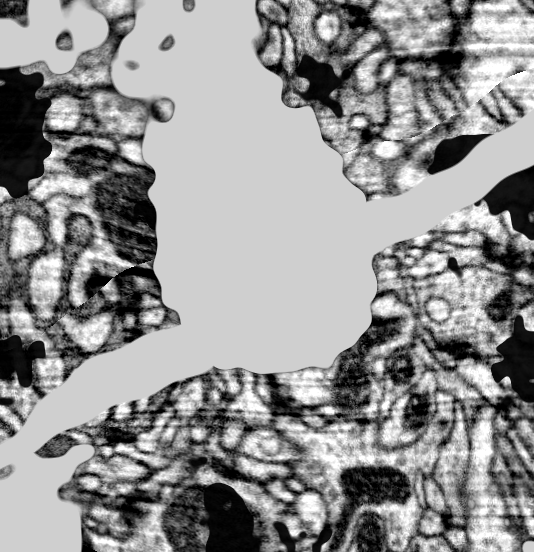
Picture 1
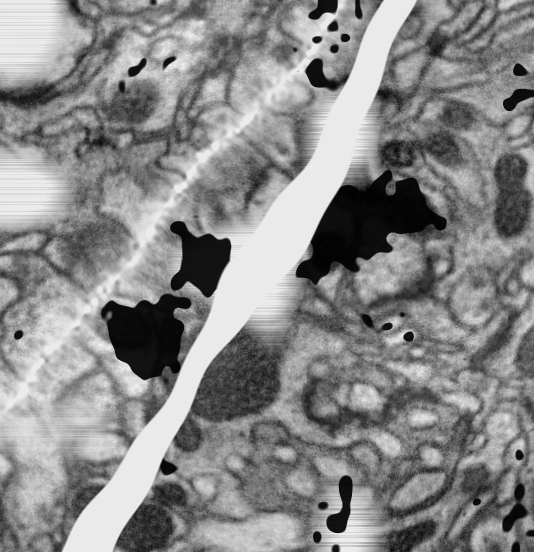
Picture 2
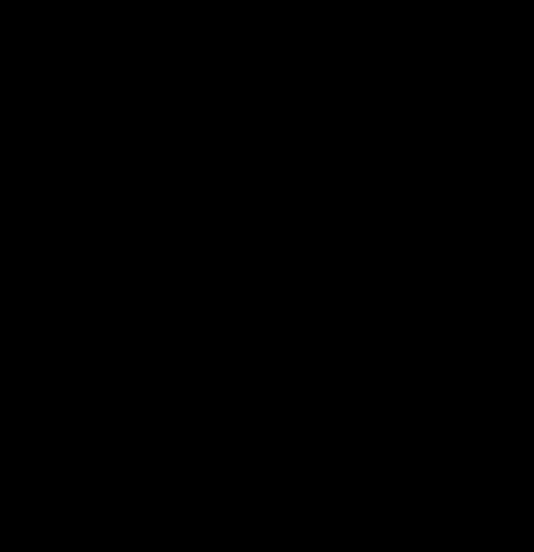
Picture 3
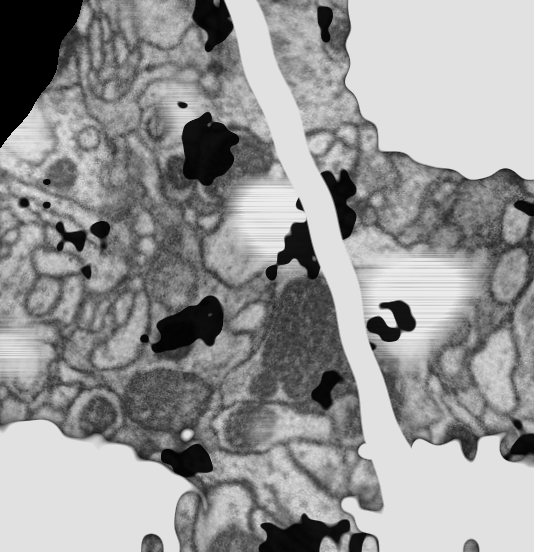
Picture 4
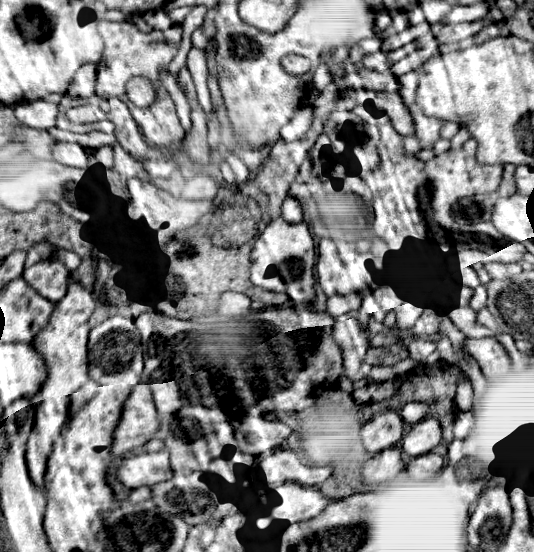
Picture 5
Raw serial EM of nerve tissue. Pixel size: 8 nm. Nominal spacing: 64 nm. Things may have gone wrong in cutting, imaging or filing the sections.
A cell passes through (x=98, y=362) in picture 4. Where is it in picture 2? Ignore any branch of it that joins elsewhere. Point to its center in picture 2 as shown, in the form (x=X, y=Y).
(x=123, y=198)

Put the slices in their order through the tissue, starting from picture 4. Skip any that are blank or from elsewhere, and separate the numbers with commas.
4, 5, 1, 2

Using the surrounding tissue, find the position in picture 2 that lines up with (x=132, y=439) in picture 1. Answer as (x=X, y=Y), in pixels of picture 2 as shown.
(x=466, y=419)

